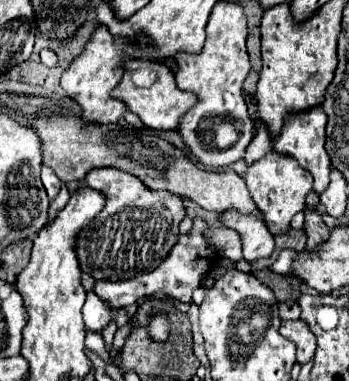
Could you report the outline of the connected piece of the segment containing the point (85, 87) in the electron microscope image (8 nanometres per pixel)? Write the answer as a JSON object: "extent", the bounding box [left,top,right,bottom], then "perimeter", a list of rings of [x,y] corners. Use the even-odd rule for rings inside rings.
{"extent":[61,25,127,125],"perimeter":[[[101,25],[91,41],[85,47],[85,53],[79,55],[71,67],[61,75],[61,87],[63,91],[75,99],[81,107],[81,119],[85,123],[95,123],[95,125],[107,125],[107,123],[117,123],[127,107],[123,105],[123,101],[113,99],[109,93],[115,89],[115,85],[121,79],[121,63],[127,59],[123,49],[125,49],[125,41],[121,37],[113,37],[109,33],[109,29],[105,25]]]}

